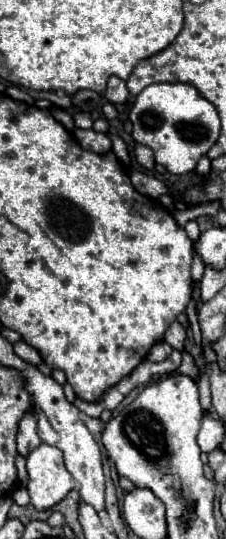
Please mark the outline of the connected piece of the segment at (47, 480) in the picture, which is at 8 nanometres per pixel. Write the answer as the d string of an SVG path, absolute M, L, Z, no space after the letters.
M41 444L27 456L29 496L35 510L49 510L59 504L71 490L73 478L63 466L63 452L59 448Z

